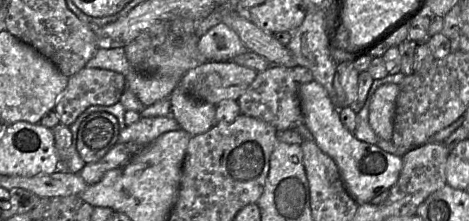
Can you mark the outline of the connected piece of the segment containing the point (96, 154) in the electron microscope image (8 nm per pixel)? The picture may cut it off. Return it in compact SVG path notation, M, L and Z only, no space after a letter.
M107 112L87 116L79 126L76 149L81 159L90 164L100 160L119 138L117 118Z

